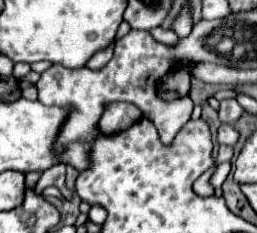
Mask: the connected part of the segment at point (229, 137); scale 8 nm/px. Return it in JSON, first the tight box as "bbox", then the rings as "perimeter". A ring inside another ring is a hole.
{"bbox":[218,124,238,146],"perimeter":[[[222,124],[218,128],[218,144],[228,144],[228,146],[234,146],[234,142],[238,140],[238,132],[226,124]]]}

